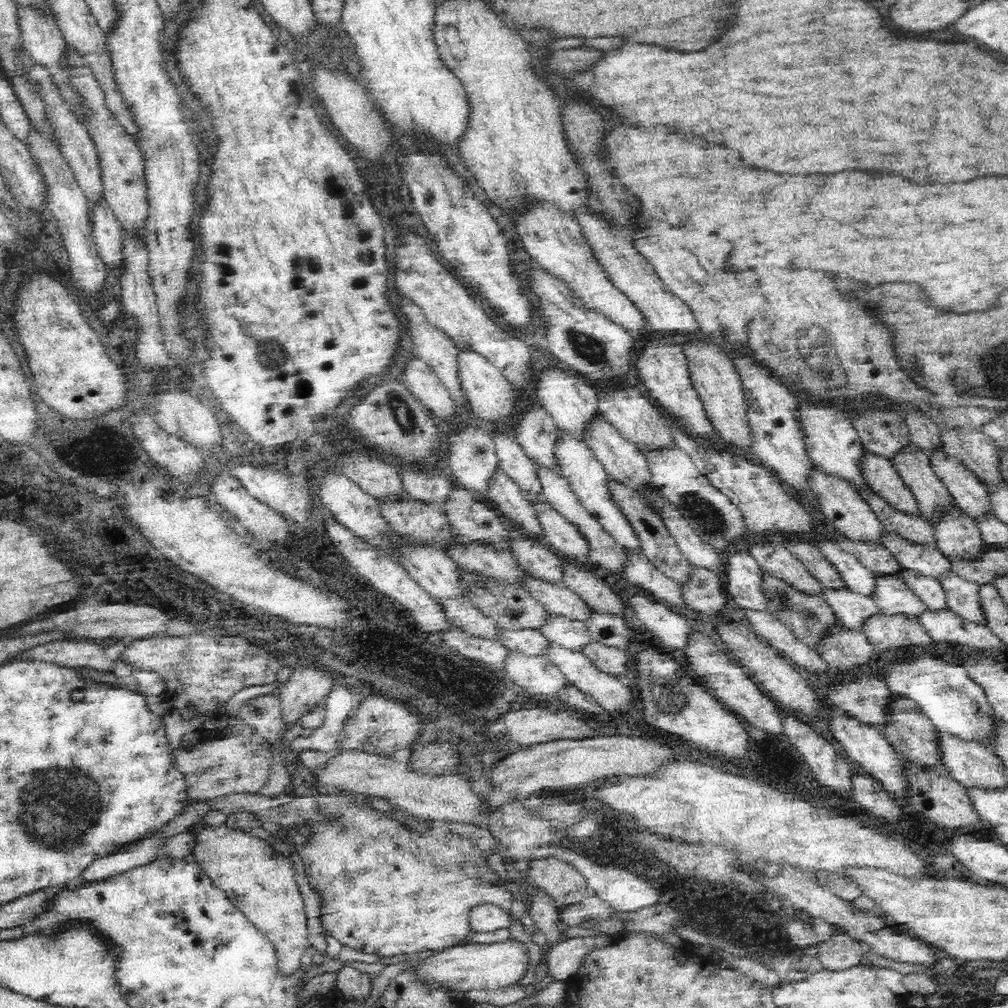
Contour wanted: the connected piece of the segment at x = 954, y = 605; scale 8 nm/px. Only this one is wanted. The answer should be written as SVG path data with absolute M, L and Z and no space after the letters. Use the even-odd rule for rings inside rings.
M958 575L942 582L947 594L948 609L962 620L986 627L988 621L980 600L980 587Z

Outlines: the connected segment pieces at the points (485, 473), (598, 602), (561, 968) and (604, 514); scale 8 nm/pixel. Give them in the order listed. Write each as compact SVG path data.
M458 428L446 431L449 440L448 465L453 472L460 489L466 489L475 495L475 498L488 503L491 484L501 470L501 462L496 451L496 444L491 436L480 428Z
M564 562L564 586L573 590L593 610L594 613L622 617L624 600L620 592L596 578L592 569L580 569Z
M615 936L565 938L562 942L550 947L544 955L546 974L552 976L554 981L565 981L578 970L582 956L588 952L588 948L600 946L600 944L609 944L612 938Z
M562 433L562 438L558 442L557 457L559 458L559 465L563 478L568 481L569 487L572 492L581 501L581 506L598 522L602 528L614 537L614 540L628 553L634 557L644 557L644 549L640 537L636 534L636 530L626 514L622 512L620 505L616 503L613 492L610 490L608 481L609 476L604 470L603 464L594 456L594 453L587 446L570 436Z

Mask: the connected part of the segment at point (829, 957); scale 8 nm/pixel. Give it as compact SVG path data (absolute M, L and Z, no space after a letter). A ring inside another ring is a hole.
M835 935L817 945L816 959L824 971L838 972L863 964L868 947L852 937Z

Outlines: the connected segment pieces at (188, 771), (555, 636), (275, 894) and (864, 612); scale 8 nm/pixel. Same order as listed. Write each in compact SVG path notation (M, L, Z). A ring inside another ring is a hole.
M248 726L228 727L222 738L196 744L191 750L173 749L170 765L182 775L187 802L214 800L220 796L238 793L254 794L264 786L268 778L268 766L274 758L274 751L262 749L262 737Z
M554 616L552 622L547 622L541 633L554 647L584 654L584 649L593 642L586 625L568 621L562 617Z
M227 825L220 828L206 827L204 830L200 830L194 836L194 842L194 849L191 854L196 857L197 864L214 882L214 887L220 888L226 893L235 906L247 917L247 920L270 941L274 947L274 953L276 953L278 977L282 977L283 980L290 980L289 978L300 970L300 958L309 946L305 906L302 895L297 888L296 880L294 880L292 862L276 853L270 844L263 839L231 829Z
M849 589L845 591L828 591L823 596L834 612L843 620L843 628L863 633L865 624L878 615L884 615L881 608L868 598L864 598Z

